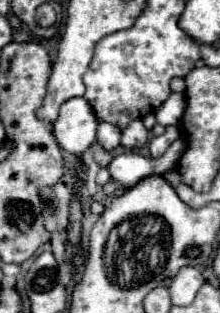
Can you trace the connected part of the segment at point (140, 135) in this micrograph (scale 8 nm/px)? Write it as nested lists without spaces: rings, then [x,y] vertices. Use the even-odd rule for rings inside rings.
[[[140,119],[133,120],[122,131],[120,143],[128,149],[139,149],[148,143],[148,131]]]

